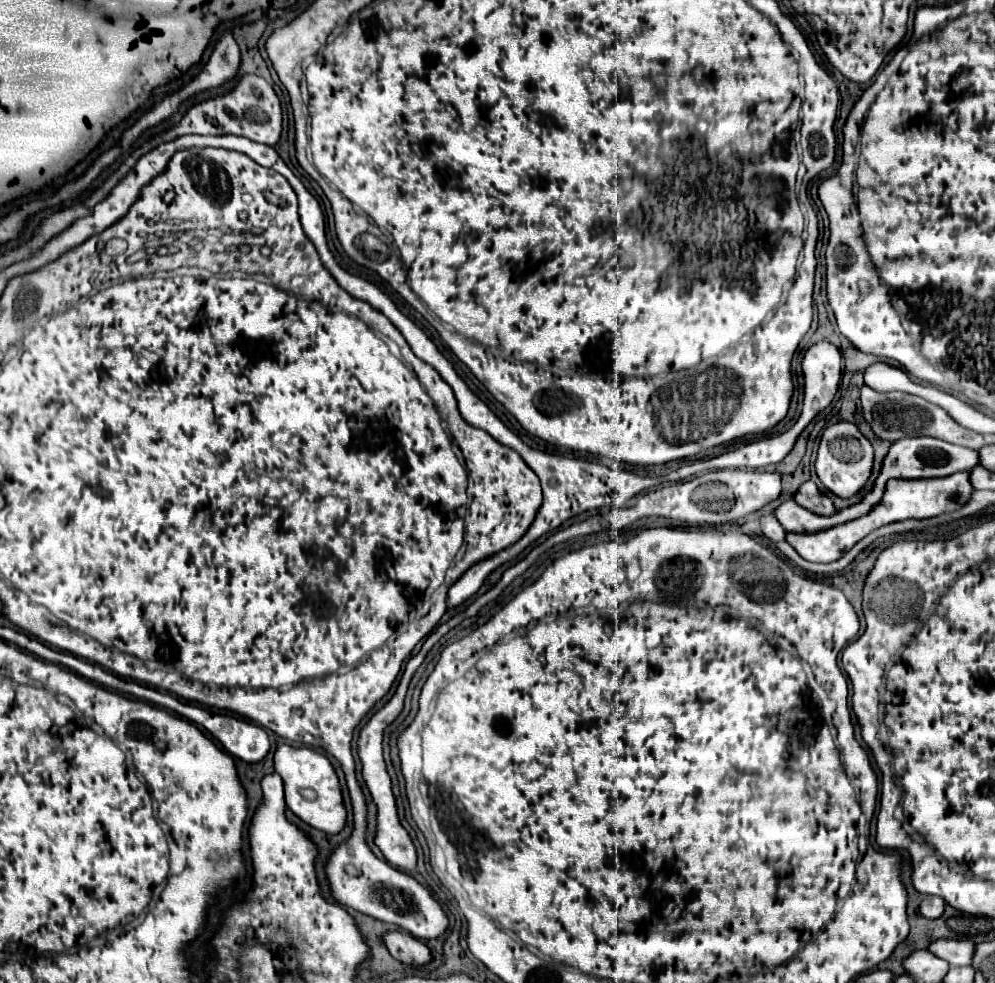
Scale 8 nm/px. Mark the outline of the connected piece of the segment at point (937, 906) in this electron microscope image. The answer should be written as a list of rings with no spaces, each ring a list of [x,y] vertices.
[[[927,896],[921,904],[921,914],[927,918],[939,918],[945,910],[945,900],[941,896]]]

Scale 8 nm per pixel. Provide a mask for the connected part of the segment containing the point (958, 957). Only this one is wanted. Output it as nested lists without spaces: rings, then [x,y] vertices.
[[[935,940],[929,950],[941,956],[951,966],[971,966],[975,954],[975,942],[969,940]]]

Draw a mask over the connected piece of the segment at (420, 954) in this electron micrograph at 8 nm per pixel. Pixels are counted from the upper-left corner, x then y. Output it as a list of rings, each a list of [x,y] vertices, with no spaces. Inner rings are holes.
[[[387,932],[383,936],[385,946],[389,948],[391,956],[397,958],[403,964],[409,966],[427,966],[431,964],[433,956],[431,950],[417,938],[413,938],[411,934],[405,932]]]

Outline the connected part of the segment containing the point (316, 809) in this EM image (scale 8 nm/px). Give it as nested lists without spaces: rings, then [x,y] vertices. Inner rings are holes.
[[[283,744],[275,752],[275,772],[283,778],[285,802],[293,814],[297,814],[309,826],[323,830],[327,834],[339,834],[345,828],[347,810],[343,804],[341,784],[333,764],[325,754],[319,754],[305,746],[293,748]]]

